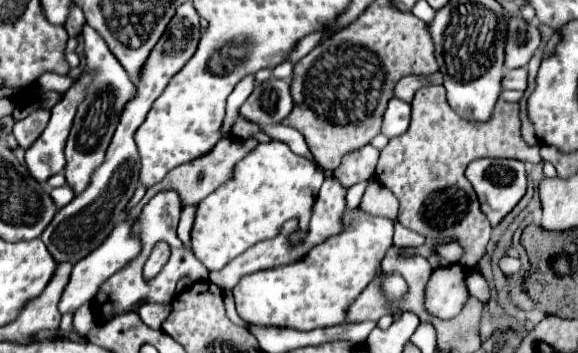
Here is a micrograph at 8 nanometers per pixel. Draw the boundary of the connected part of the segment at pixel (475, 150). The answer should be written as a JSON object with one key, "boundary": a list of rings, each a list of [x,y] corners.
{"boundary":[[[424,86],[412,100],[410,128],[382,148],[375,176],[400,200],[398,222],[402,226],[422,234],[426,240],[452,238],[464,250],[458,260],[460,266],[474,268],[486,250],[492,228],[480,210],[472,184],[464,176],[466,166],[476,158],[514,158],[540,164],[538,152],[540,146],[528,146],[520,136],[516,102],[498,102],[488,122],[466,122],[448,106],[442,86]]]}

